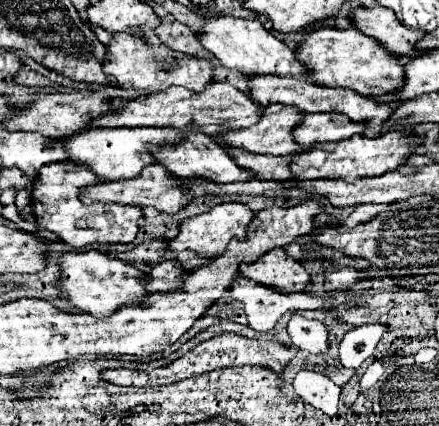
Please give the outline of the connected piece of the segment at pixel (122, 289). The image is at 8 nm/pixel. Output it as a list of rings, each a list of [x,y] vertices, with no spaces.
[[[98,251],[64,253],[60,259],[60,267],[62,267],[62,281],[60,281],[62,297],[68,299],[78,309],[92,313],[98,319],[112,315],[124,305],[140,305],[148,297],[148,291],[142,287],[146,275],[134,265],[108,257],[104,253]]]

